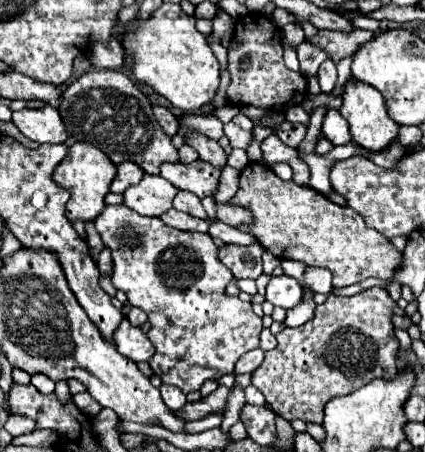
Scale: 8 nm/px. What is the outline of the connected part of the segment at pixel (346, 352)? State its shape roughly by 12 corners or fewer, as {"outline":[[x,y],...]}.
{"outline":[[328,294],[252,384],[284,420],[394,380],[396,302]]}

